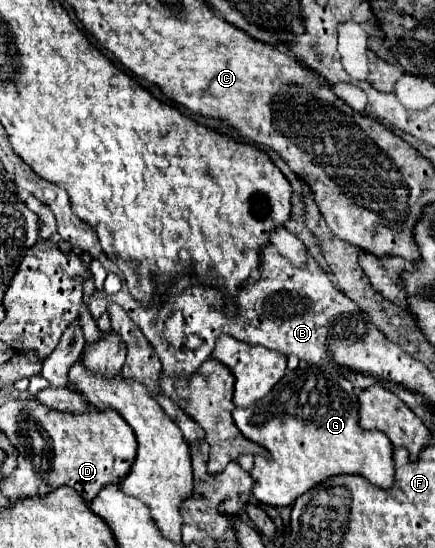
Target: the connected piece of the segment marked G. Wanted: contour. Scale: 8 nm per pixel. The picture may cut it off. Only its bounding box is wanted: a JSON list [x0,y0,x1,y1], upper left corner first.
[232,366,394,506]

